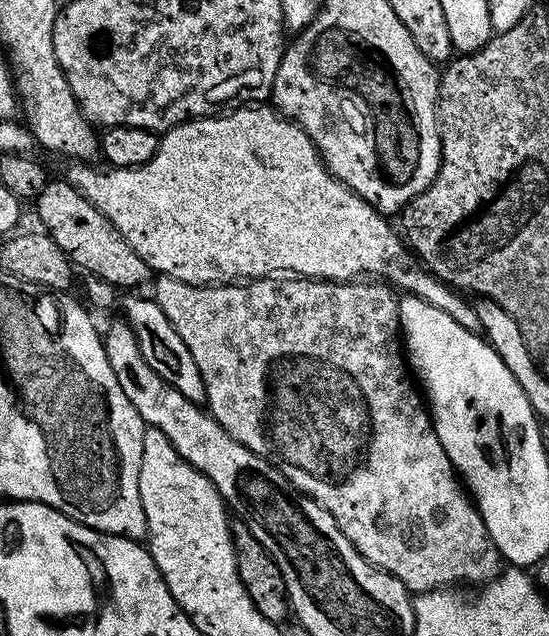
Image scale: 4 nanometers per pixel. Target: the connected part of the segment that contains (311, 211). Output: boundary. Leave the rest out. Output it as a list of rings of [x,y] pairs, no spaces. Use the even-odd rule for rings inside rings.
[[[252,103],[222,115],[182,121],[160,136],[153,159],[136,169],[90,169],[92,166],[87,163],[68,166],[67,182],[109,218],[129,247],[156,274],[181,279],[190,285],[226,285],[272,275],[354,281],[366,278],[366,273],[376,273],[379,276],[376,278],[386,279],[400,290],[403,288],[404,294],[419,297],[445,311],[465,331],[483,332],[474,304],[426,268],[410,269],[396,226],[394,229],[384,214],[342,185],[323,166],[323,158],[301,126],[288,121],[270,104]]]

